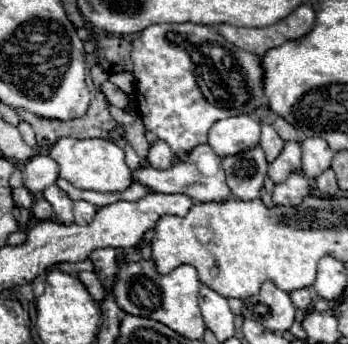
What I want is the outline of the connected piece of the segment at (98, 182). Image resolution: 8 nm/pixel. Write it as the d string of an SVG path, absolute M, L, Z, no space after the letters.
M60 138L50 148L50 158L60 164L60 176L72 182L76 188L94 190L94 192L124 192L132 184L132 170L124 162L124 150L110 140L92 138Z

